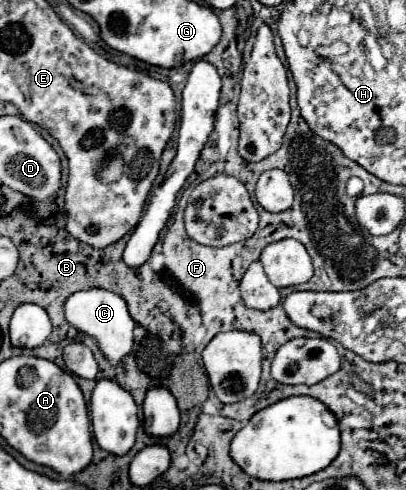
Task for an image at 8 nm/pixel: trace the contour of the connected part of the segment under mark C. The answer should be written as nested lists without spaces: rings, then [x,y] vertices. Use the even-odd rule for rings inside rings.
[[[99,287],[77,291],[65,301],[65,319],[77,331],[81,331],[81,333],[85,333],[89,337],[95,337],[99,351],[113,365],[119,365],[133,351],[135,321],[131,319],[129,311],[127,311],[127,303],[125,303],[125,299],[119,293],[113,293],[113,291],[107,291],[107,289],[99,289]]]

